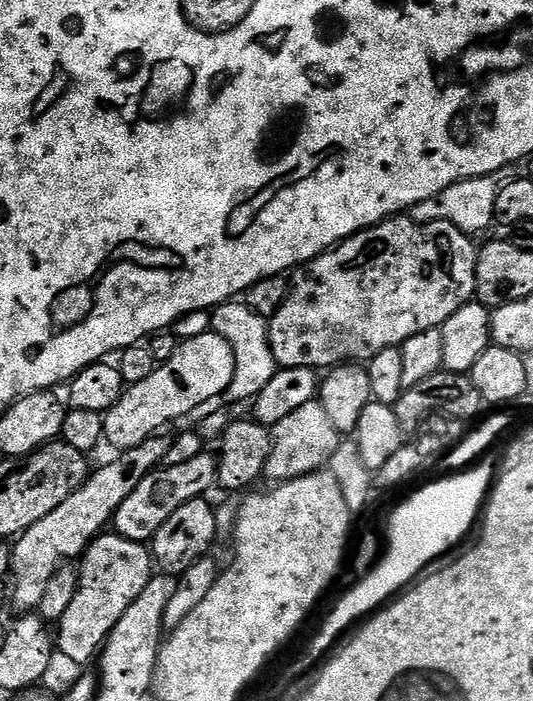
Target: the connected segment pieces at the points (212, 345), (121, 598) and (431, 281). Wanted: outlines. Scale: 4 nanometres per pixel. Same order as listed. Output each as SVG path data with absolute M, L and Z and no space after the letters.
M210 331L206 334L198 334L198 338L180 340L176 346L176 353L169 360L163 361L156 367L154 374L150 374L150 378L145 378L143 382L131 385L125 391L124 397L109 412L103 413L104 436L114 442L114 446L121 450L137 448L142 442L146 442L149 438L164 430L167 424L172 424L175 420L190 415L195 408L200 408L203 404L218 399L219 396L223 397L227 393L233 378L234 350L230 350L230 342L226 342L226 338Z
M101 534L89 544L78 564L80 585L70 610L58 621L58 652L72 664L88 664L99 657L108 635L122 622L126 610L134 606L138 594L154 575L154 561L149 545L119 534Z
M397 214L383 220L381 224L375 224L372 228L364 228L352 236L347 236L346 239L335 244L333 248L323 252L321 256L315 256L308 261L306 267L299 273L301 276L294 280L294 283L289 287L286 302L282 302L282 306L268 320L270 348L274 350L277 365L280 368L331 370L337 364L372 360L378 354L382 354L382 350L399 348L401 344L406 342L406 338L414 338L414 334L422 334L422 330L440 329L446 322L446 318L450 318L450 314L454 314L454 310L469 303L476 295L476 253L478 248L477 245L472 245L472 240L473 237L469 233L458 230L450 222L439 220L429 224L419 224L407 215Z

